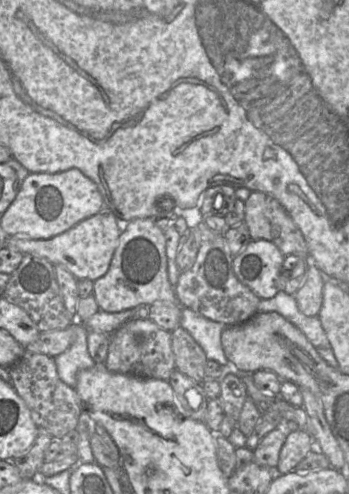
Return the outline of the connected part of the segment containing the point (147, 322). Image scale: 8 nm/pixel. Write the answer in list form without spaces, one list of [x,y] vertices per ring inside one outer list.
[[[137,317],[127,321],[110,335],[105,367],[113,373],[168,381],[176,369],[171,331],[159,327],[148,317]]]

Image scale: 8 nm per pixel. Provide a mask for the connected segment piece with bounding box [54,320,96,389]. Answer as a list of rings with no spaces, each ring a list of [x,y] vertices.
[[[75,320],[75,341],[65,352],[54,358],[60,379],[73,389],[76,388],[78,373],[96,365],[88,352],[88,332],[81,321]]]

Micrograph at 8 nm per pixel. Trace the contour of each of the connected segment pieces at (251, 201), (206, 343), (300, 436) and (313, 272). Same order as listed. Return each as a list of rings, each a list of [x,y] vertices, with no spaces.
[[[252,191],[245,201],[245,219],[250,237],[253,240],[265,239],[274,243],[286,256],[289,254],[308,255],[306,240],[279,201],[270,194]]]
[[[183,307],[180,325],[200,345],[208,360],[214,360],[227,369],[233,369],[221,344],[221,334],[226,327],[225,324],[210,320],[190,308]]]
[[[304,430],[291,431],[281,448],[276,474],[287,474],[295,469],[301,460],[315,447],[310,433]]]
[[[310,263],[302,285],[294,294],[298,308],[306,316],[319,314],[323,302],[324,283],[325,276],[315,264]]]

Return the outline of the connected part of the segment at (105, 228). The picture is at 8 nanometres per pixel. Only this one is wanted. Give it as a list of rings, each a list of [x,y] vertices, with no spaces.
[[[107,206],[95,215],[86,218],[65,231],[50,239],[32,239],[30,237],[14,237],[7,239],[5,246],[24,254],[31,254],[47,259],[52,264],[63,265],[78,280],[89,279],[96,281],[104,276],[119,244],[120,220]]]

